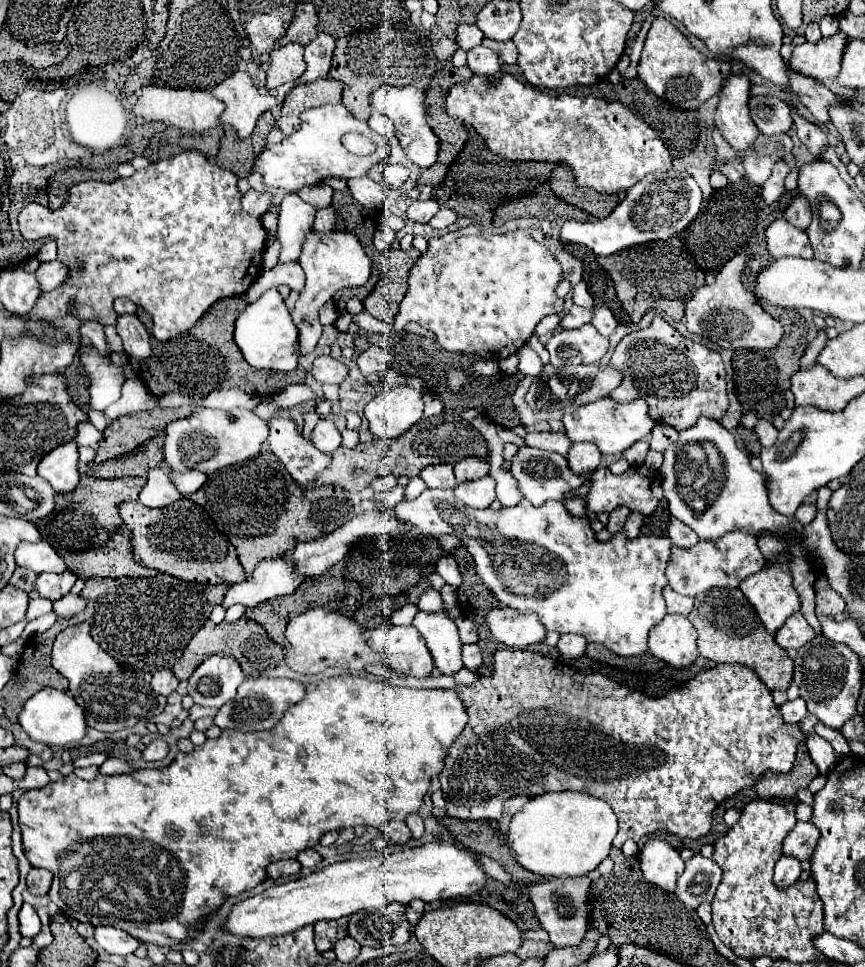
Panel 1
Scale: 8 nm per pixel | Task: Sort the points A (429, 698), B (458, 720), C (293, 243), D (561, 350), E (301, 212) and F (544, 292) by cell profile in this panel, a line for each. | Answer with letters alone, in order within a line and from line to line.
A B
C E
D
F

